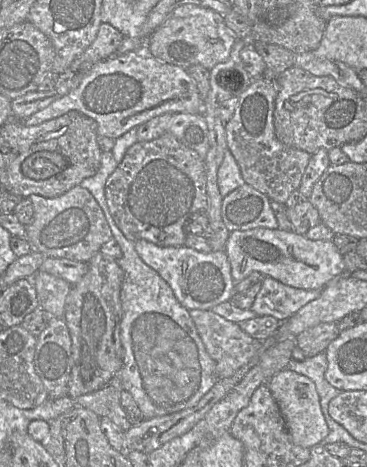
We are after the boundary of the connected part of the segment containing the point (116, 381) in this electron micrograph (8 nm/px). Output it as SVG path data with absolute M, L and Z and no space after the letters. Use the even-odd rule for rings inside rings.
M102 152L98 172L81 182L100 205L118 242L122 256L118 264L124 271L121 288L121 342L125 350L124 365L109 384L129 391L145 419L180 412L195 406L218 380L215 361L208 354L189 310L176 298L170 285L148 266L135 250L135 243L125 237L108 208L105 184L117 168L113 153Z

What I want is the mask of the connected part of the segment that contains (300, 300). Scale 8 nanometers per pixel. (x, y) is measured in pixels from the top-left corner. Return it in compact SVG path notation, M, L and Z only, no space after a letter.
M266 276L250 310L257 316L270 315L283 322L321 292L322 289L295 288Z

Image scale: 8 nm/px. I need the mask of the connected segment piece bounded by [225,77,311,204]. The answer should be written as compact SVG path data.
M253 79L238 97L232 118L225 124L227 147L239 165L246 184L265 194L270 200L284 204L300 186L311 154L283 144L275 134L275 81Z

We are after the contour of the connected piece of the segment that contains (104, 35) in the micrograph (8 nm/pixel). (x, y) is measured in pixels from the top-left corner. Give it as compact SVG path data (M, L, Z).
M102 22L95 40L71 64L73 73L89 70L94 64L116 55L117 49L124 39L124 35L109 23Z

